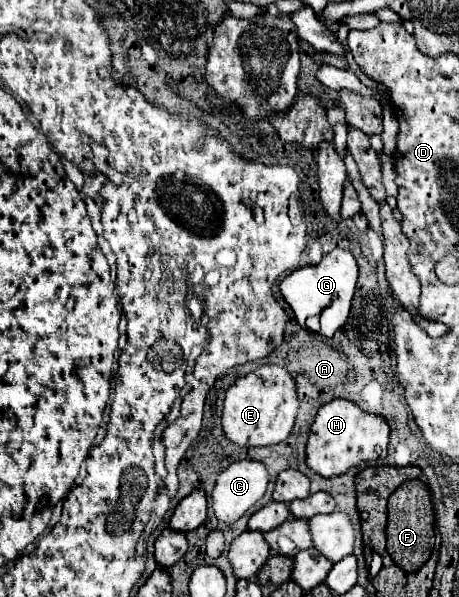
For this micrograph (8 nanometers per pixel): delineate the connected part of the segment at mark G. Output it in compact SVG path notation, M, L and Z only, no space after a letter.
M334 249L334 251L326 253L318 265L310 265L310 267L292 271L286 279L280 281L278 291L284 297L284 301L290 305L290 309L294 311L294 317L300 327L304 327L304 321L308 317L320 315L320 323L322 323L320 335L332 337L336 333L334 329L340 329L348 319L356 279L358 279L358 265L356 265L352 253L346 249Z

